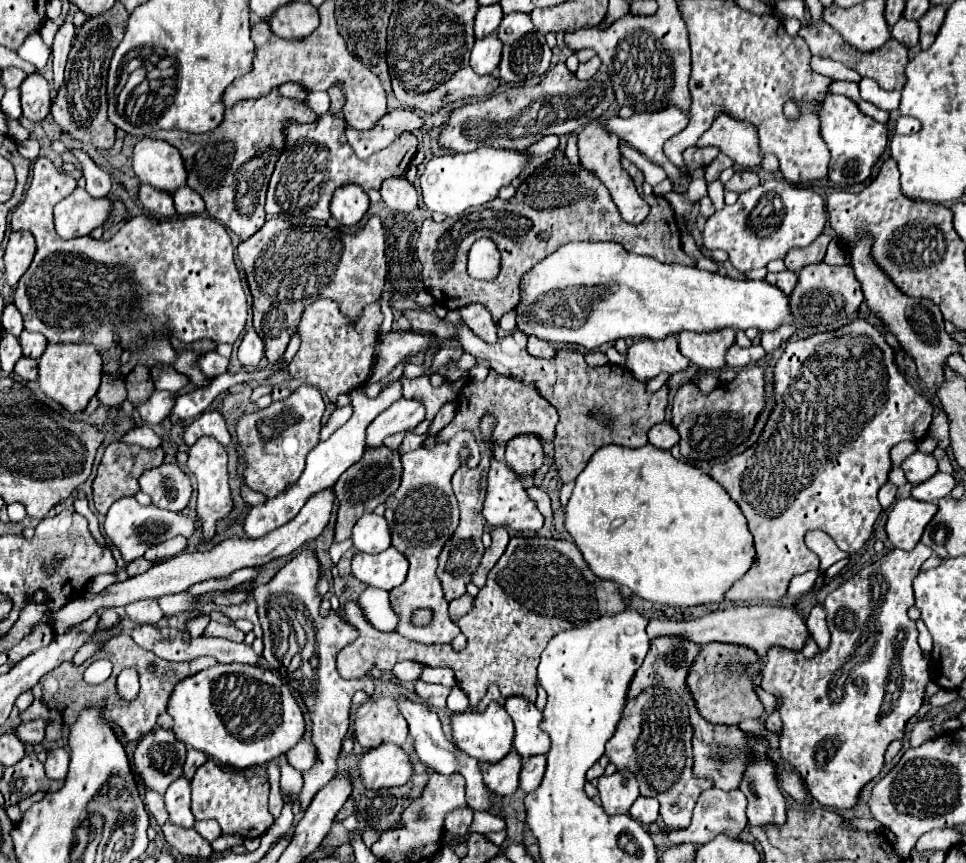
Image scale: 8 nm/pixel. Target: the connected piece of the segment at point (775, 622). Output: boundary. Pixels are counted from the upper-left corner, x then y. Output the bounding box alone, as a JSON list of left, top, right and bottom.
[646,606,808,656]

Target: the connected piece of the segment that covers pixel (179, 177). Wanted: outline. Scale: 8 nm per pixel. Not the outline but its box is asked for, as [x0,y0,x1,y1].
[132,138,188,194]

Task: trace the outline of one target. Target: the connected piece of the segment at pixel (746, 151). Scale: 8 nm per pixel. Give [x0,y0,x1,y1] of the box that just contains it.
[696,112,762,168]

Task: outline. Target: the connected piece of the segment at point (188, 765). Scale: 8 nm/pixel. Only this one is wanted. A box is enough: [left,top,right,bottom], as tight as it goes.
[184,748,208,780]

